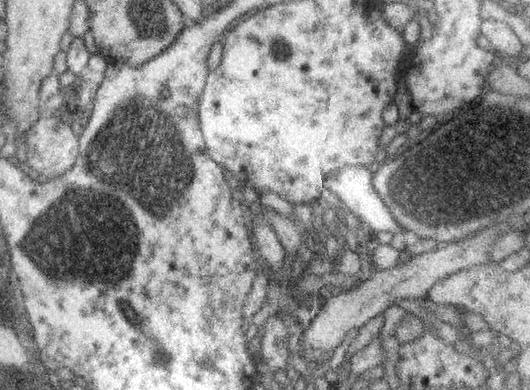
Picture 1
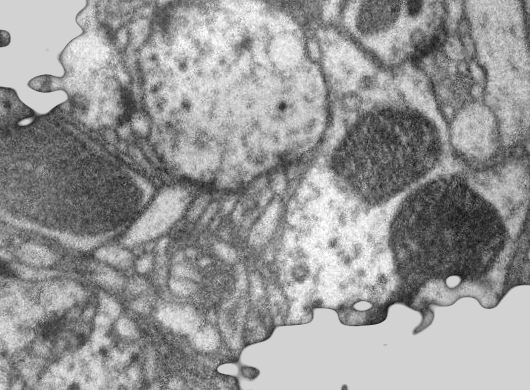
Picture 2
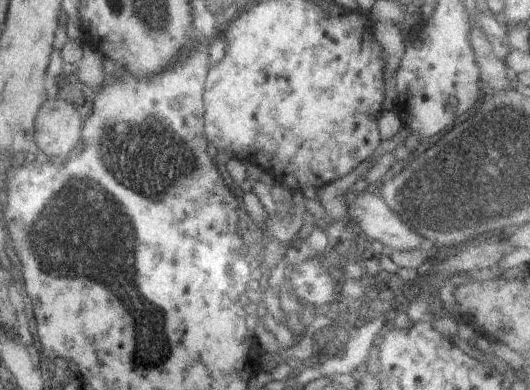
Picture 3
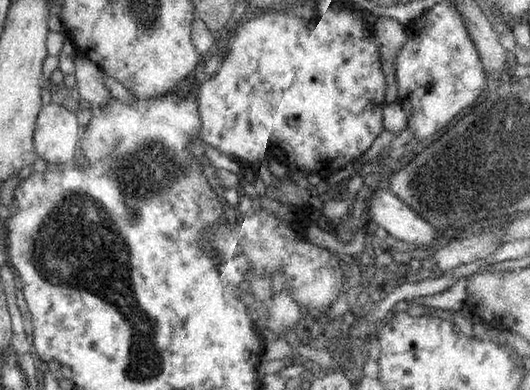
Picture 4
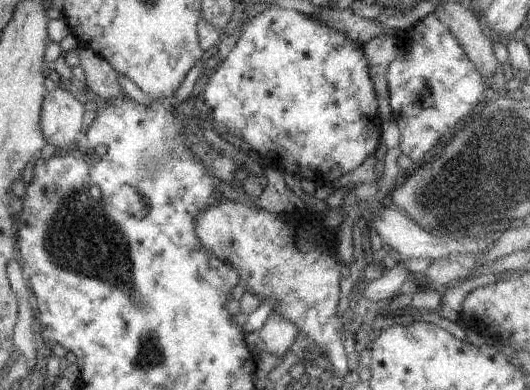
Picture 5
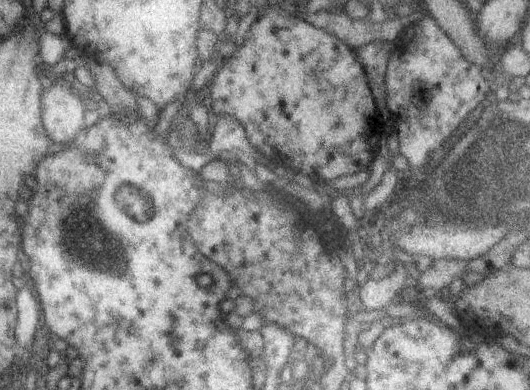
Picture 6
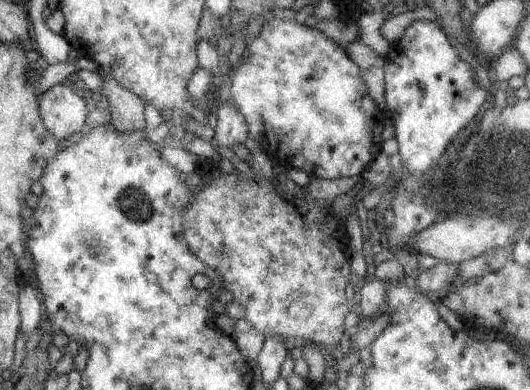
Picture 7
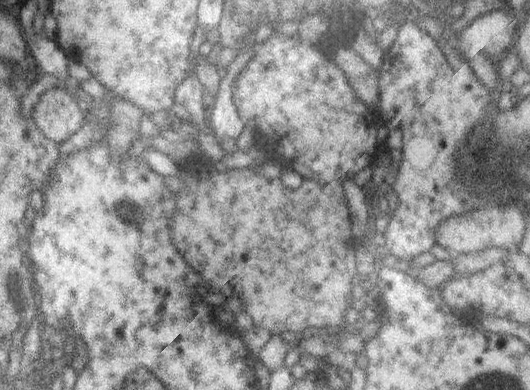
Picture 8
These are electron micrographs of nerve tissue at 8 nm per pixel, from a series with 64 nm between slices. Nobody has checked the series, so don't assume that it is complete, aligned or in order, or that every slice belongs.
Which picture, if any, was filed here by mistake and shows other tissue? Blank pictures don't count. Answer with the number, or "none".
none

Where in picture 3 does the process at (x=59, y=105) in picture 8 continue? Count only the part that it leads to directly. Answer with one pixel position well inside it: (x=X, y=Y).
(x=59, y=127)

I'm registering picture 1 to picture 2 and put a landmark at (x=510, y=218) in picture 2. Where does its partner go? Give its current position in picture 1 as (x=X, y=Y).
(x=17, y=227)

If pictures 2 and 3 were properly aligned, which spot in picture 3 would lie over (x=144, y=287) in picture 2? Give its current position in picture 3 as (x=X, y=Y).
(x=385, y=287)

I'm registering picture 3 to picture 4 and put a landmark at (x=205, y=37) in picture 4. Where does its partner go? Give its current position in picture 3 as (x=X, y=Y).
(x=209, y=27)

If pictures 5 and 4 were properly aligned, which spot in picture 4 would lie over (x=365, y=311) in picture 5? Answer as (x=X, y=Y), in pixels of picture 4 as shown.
(x=369, y=301)

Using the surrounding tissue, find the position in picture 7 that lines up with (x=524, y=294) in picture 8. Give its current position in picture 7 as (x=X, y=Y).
(x=518, y=301)

